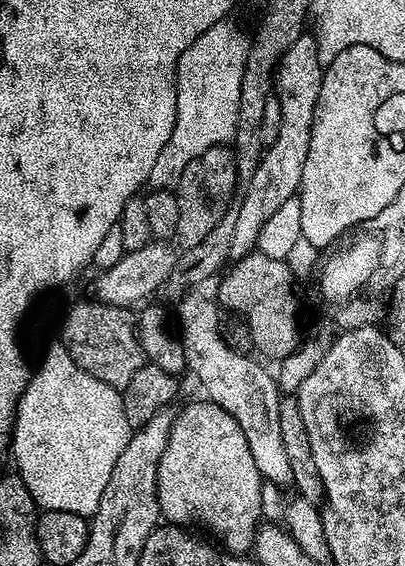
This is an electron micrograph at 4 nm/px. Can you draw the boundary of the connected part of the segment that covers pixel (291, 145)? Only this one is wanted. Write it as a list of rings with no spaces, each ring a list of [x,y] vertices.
[[[300,36],[283,55],[274,75],[273,96],[278,99],[280,123],[272,140],[265,146],[259,166],[256,167],[250,182],[244,185],[240,193],[239,215],[233,232],[231,258],[247,257],[258,249],[258,236],[264,223],[288,199],[298,196],[302,188],[304,159],[308,159],[308,143],[312,139],[312,123],[316,103],[320,99],[320,83],[324,66],[318,62],[318,42],[313,36]]]

